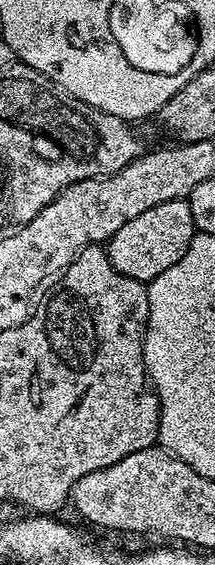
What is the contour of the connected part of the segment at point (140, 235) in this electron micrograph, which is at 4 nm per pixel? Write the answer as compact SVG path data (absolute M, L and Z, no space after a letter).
M189 198L173 199L164 201L164 205L147 209L145 213L140 213L140 217L132 217L128 225L116 229L114 236L105 244L104 250L112 265L117 271L124 273L124 277L132 277L148 285L156 277L160 277L164 269L176 265L176 261L184 257L195 233Z

